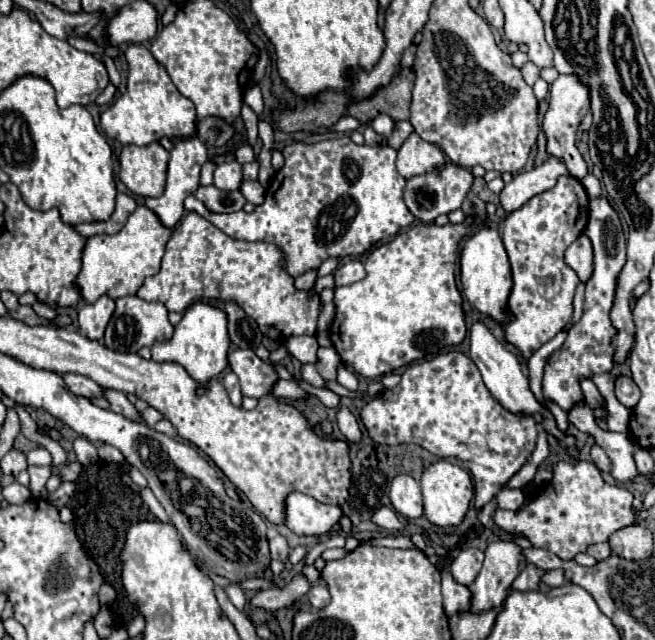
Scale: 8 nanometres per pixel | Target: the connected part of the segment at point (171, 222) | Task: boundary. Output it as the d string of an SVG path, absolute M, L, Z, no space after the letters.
M197 135L188 138L172 138L171 144L173 144L173 148L169 152L171 158L169 158L169 172L167 172L167 188L165 188L163 196L159 196L159 198L145 198L145 206L157 214L157 218L161 220L161 224L165 228L175 228L179 224L179 220L185 212L183 200L199 188L199 172L208 158L207 148Z

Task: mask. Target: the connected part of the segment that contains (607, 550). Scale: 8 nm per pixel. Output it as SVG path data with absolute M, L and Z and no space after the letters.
M609 542L593 544L593 546L589 546L589 550L587 550L587 554L591 554L591 556L593 556L593 558L597 558L597 560L605 560L605 558L609 558L609 556L611 556L611 552L613 552L613 548L611 548L611 544L609 544Z

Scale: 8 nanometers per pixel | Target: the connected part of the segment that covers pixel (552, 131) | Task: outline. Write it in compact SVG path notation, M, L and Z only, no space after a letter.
M561 74L553 84L551 84L551 100L549 100L549 110L543 118L543 130L547 134L547 152L551 156L557 156L565 162L567 170L571 176L577 180L583 180L587 176L587 164L581 158L577 146L575 146L575 134L581 118L589 112L589 88L577 80L577 76L565 76Z

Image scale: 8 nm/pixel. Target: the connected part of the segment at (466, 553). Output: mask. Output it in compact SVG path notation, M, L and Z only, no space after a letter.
M465 548L459 552L459 556L451 562L449 566L449 572L453 574L453 578L463 584L463 586L469 586L479 570L481 570L481 564L483 564L483 552L479 548Z

